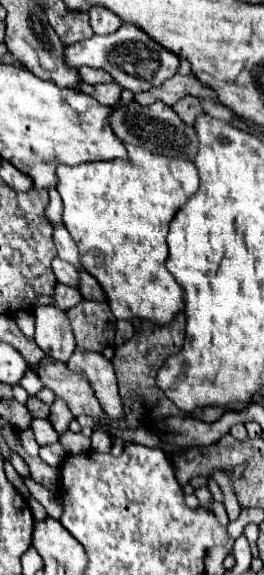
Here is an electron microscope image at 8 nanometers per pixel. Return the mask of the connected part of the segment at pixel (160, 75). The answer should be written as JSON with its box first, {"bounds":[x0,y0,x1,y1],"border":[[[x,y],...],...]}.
{"bounds":[63,25,179,93],"border":[[[121,25],[111,35],[105,37],[95,35],[93,39],[85,39],[75,45],[69,45],[65,47],[63,59],[65,65],[71,69],[81,69],[81,67],[103,69],[123,89],[129,89],[133,93],[141,93],[161,85],[165,79],[171,79],[179,69],[179,59],[167,49],[161,49],[161,45],[157,45],[153,39],[145,37],[145,33],[141,33],[141,29],[135,29],[135,25]]]}

